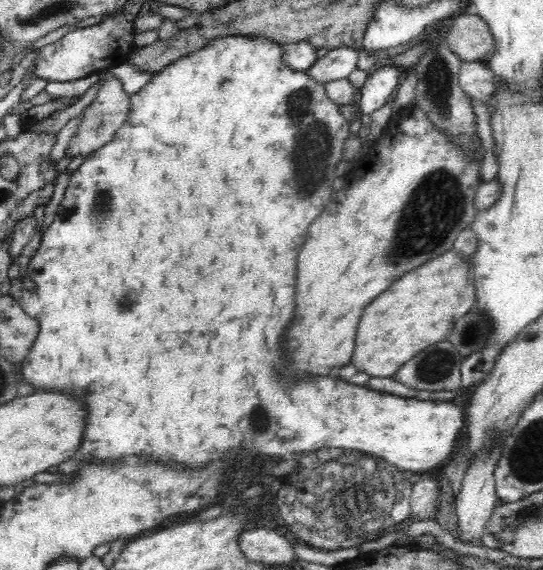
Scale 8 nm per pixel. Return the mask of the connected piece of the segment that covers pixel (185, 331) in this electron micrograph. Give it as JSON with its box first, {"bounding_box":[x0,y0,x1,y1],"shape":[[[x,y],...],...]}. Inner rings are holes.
{"bounding_box":[16,36,464,471],"shape":[[[226,36],[218,38],[211,44],[208,44],[201,50],[192,52],[190,55],[185,55],[177,59],[174,63],[168,64],[162,71],[156,75],[138,92],[131,95],[132,105],[130,107],[128,119],[124,125],[120,127],[114,134],[114,139],[110,143],[100,146],[95,152],[92,152],[86,157],[81,166],[73,172],[69,177],[69,184],[65,190],[63,200],[57,207],[56,215],[52,223],[47,227],[41,239],[41,244],[36,253],[31,257],[27,267],[27,272],[22,277],[22,295],[19,297],[19,305],[24,313],[32,317],[39,324],[39,331],[31,351],[24,357],[20,364],[16,366],[21,381],[28,382],[34,386],[36,390],[52,390],[52,392],[60,391],[66,395],[76,395],[82,397],[86,407],[88,407],[88,417],[86,417],[86,431],[82,437],[82,447],[80,447],[80,457],[86,461],[94,461],[100,459],[96,463],[108,463],[108,459],[128,459],[128,457],[136,457],[136,459],[158,459],[162,463],[182,463],[184,467],[190,469],[200,469],[220,457],[232,457],[238,455],[234,453],[236,449],[250,449],[248,453],[240,453],[240,459],[246,457],[256,457],[256,455],[270,455],[278,457],[286,457],[288,455],[299,454],[304,451],[318,451],[322,447],[336,447],[338,450],[356,449],[362,451],[366,455],[376,455],[382,457],[384,461],[396,465],[398,469],[403,471],[437,471],[449,459],[450,455],[458,445],[461,437],[461,430],[464,428],[464,413],[454,403],[439,400],[432,401],[416,401],[416,399],[402,399],[396,395],[382,393],[381,391],[372,391],[365,386],[356,385],[354,383],[344,383],[338,377],[326,375],[326,377],[302,377],[296,379],[296,383],[290,383],[288,377],[284,375],[284,367],[280,365],[280,339],[286,331],[286,327],[290,325],[290,319],[294,315],[294,295],[296,295],[296,259],[298,253],[296,247],[304,245],[306,241],[306,233],[310,223],[324,211],[324,207],[330,203],[332,197],[332,181],[334,181],[334,169],[341,160],[342,149],[349,134],[349,124],[346,119],[340,114],[339,106],[335,105],[326,95],[324,84],[320,84],[306,75],[306,72],[294,71],[282,62],[283,47],[266,40],[266,38],[244,38],[244,36]]]}

